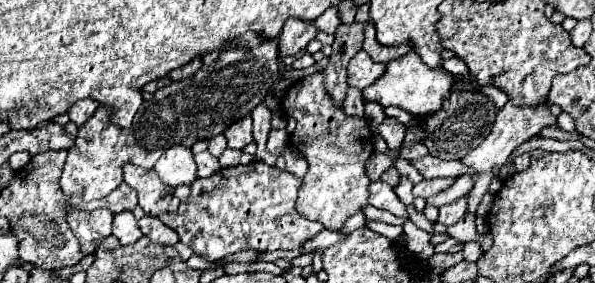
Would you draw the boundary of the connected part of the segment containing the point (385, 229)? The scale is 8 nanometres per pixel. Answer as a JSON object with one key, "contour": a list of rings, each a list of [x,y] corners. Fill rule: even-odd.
{"contour":[[[367,219],[367,227],[369,227],[371,231],[375,231],[375,233],[381,233],[381,235],[393,239],[393,241],[403,235],[403,227],[387,225],[387,223],[381,223],[381,221],[369,221],[369,219]]]}

